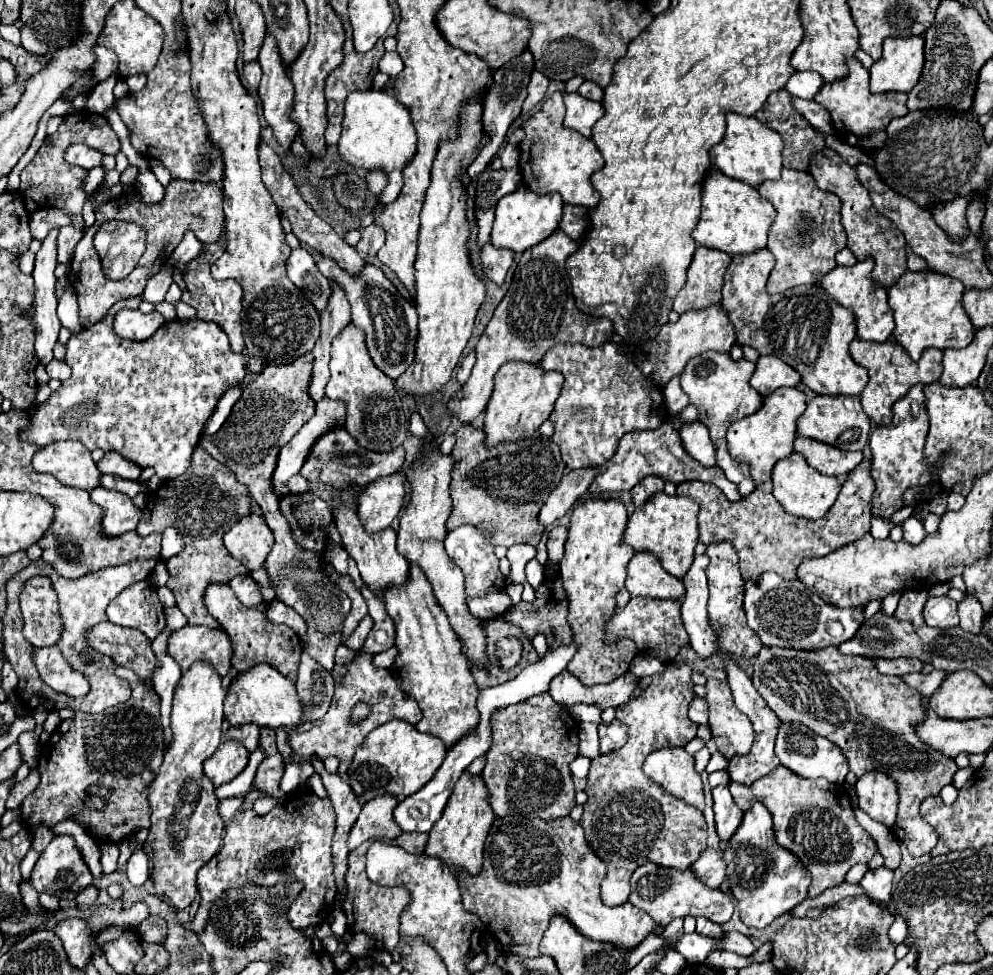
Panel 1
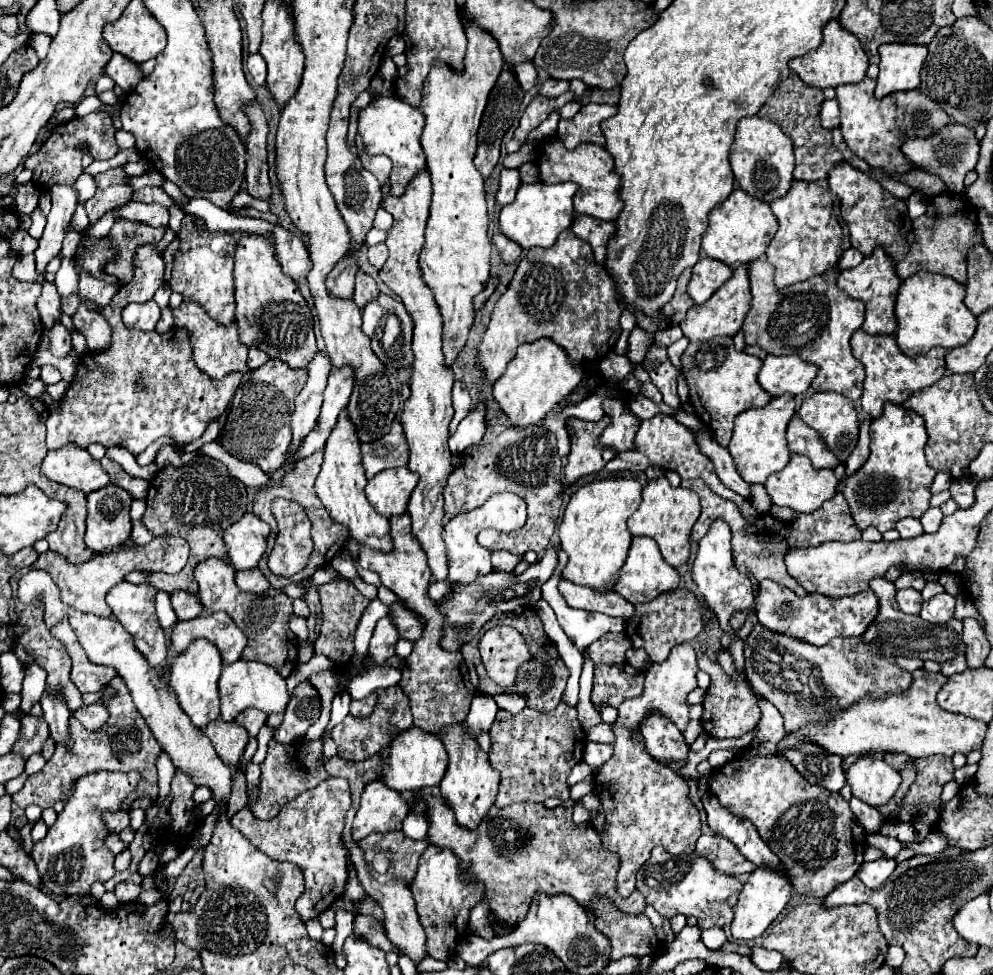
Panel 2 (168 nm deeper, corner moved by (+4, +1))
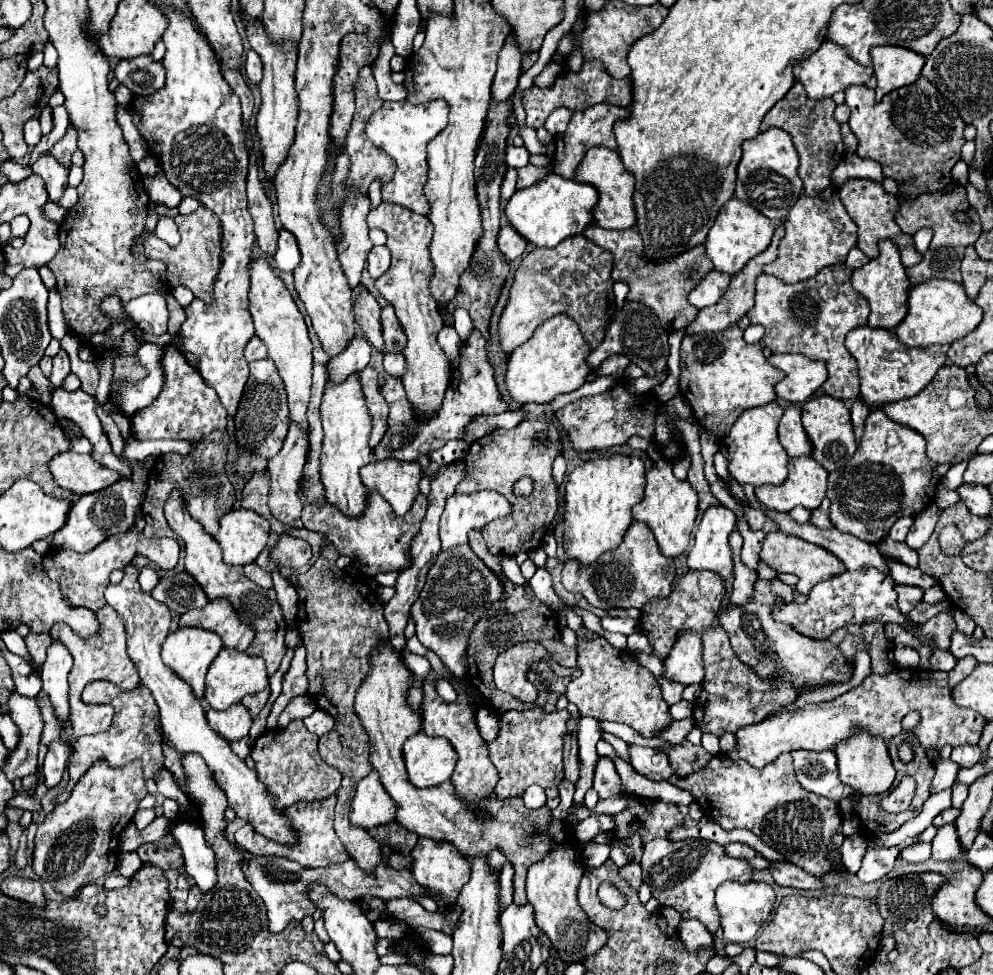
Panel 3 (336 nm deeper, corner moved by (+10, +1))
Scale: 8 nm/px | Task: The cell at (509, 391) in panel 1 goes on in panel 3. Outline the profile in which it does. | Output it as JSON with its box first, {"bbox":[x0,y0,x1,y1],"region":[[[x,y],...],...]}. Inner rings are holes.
{"bbox":[504,316,590,404],"region":[[[554,316],[546,320],[530,340],[518,346],[506,364],[504,384],[514,402],[524,404],[550,404],[556,396],[578,390],[584,384],[590,368],[584,364],[584,356],[590,352],[590,346],[582,340],[578,326],[568,316]]]}

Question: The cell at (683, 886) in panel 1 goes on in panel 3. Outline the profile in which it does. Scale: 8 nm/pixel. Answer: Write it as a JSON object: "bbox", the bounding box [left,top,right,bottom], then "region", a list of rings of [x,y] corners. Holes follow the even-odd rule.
{"bbox":[642,840,752,932],"region":[[[650,840],[642,854],[642,874],[644,882],[650,886],[652,896],[660,902],[660,906],[670,906],[682,914],[686,920],[700,920],[708,932],[716,932],[720,928],[720,916],[714,904],[716,888],[726,882],[748,882],[752,868],[746,860],[734,860],[722,854],[722,846],[708,840]]]}

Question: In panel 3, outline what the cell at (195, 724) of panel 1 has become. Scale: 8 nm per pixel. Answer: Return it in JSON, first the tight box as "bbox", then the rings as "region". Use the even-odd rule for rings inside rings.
{"bbox":[162,628,222,698],"region":[[[184,628],[168,634],[162,646],[164,664],[186,684],[196,698],[204,698],[204,678],[212,660],[222,650],[222,640],[214,632]]]}

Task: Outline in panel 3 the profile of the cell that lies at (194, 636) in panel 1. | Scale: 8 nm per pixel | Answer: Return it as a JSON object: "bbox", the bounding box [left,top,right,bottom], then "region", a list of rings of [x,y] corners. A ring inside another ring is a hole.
{"bbox":[178,600,254,652],"region":[[[214,600],[200,610],[182,614],[178,620],[178,628],[210,630],[222,638],[224,648],[234,648],[238,652],[244,652],[254,640],[254,630],[238,620],[228,600]]]}

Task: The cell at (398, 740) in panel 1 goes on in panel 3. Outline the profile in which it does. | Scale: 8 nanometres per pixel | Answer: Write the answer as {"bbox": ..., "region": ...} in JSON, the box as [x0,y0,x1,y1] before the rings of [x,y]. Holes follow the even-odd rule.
{"bbox":[404,732,456,788],"region":[[[418,732],[404,742],[404,764],[408,780],[416,788],[430,788],[452,776],[456,752],[446,738],[432,738]]]}

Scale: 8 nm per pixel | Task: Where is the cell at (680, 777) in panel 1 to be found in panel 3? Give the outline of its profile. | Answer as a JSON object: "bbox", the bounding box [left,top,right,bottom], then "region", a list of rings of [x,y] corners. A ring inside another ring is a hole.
{"bbox":[566,640,672,738],"region":[[[578,640],[578,668],[582,668],[582,676],[568,684],[566,696],[568,702],[578,706],[582,716],[628,724],[644,738],[656,738],[672,724],[660,686],[654,684],[656,678],[646,668],[638,666],[628,652],[614,648],[608,640]]]}

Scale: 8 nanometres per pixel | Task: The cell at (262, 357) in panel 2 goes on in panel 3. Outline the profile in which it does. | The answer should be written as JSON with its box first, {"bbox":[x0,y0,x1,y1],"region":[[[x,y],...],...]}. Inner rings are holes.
{"bbox":[244,336,266,362],"region":[[[254,336],[254,338],[246,344],[246,348],[244,348],[244,358],[246,358],[246,362],[254,362],[254,360],[266,358],[266,346]]]}

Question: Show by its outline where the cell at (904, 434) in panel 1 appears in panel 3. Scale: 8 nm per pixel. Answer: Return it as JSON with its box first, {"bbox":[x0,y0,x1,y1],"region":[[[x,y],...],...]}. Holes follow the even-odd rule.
{"bbox":[828,408,934,542],"region":[[[882,408],[872,410],[866,418],[864,436],[860,440],[856,454],[850,460],[850,466],[852,468],[840,468],[836,472],[830,472],[828,476],[828,498],[832,502],[830,520],[840,532],[848,532],[864,542],[880,542],[888,536],[894,520],[902,516],[916,516],[922,508],[926,508],[926,504],[932,502],[930,498],[934,498],[934,466],[930,466],[930,460],[926,456],[924,438],[908,426],[890,420]]]}

